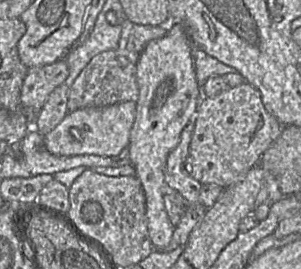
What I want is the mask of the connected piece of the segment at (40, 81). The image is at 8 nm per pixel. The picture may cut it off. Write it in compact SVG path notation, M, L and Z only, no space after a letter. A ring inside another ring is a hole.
M65 58L52 64L28 68L20 93L20 110L34 122L49 94L64 83L69 74Z

